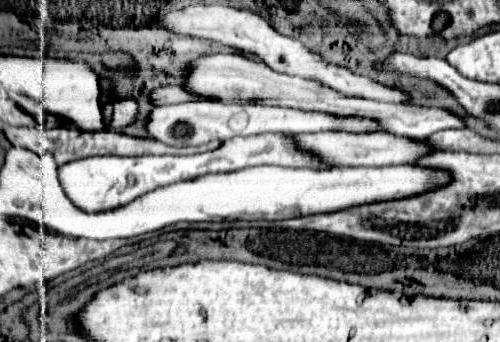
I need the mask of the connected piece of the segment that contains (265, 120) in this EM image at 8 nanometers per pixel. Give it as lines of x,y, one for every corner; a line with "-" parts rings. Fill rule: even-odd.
182,102
168,106
154,106
150,110
146,132
166,144
166,146
202,146
212,140
226,142
234,136
252,136
262,132
286,132
286,134
308,134
308,132
354,132
354,134
370,134
380,132
382,128
370,118
340,118
324,112
298,112
290,108
268,108
268,106
236,106
236,104
220,104
220,102

